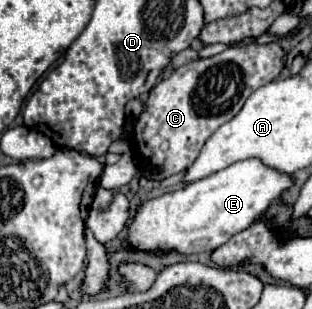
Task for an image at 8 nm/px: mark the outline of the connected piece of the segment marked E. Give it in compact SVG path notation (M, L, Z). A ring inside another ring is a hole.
M259 158L235 162L181 190L143 202L129 226L127 242L137 250L175 250L181 254L213 252L231 236L255 224L259 216L265 214L267 208L293 184L295 178L291 174L269 168Z

